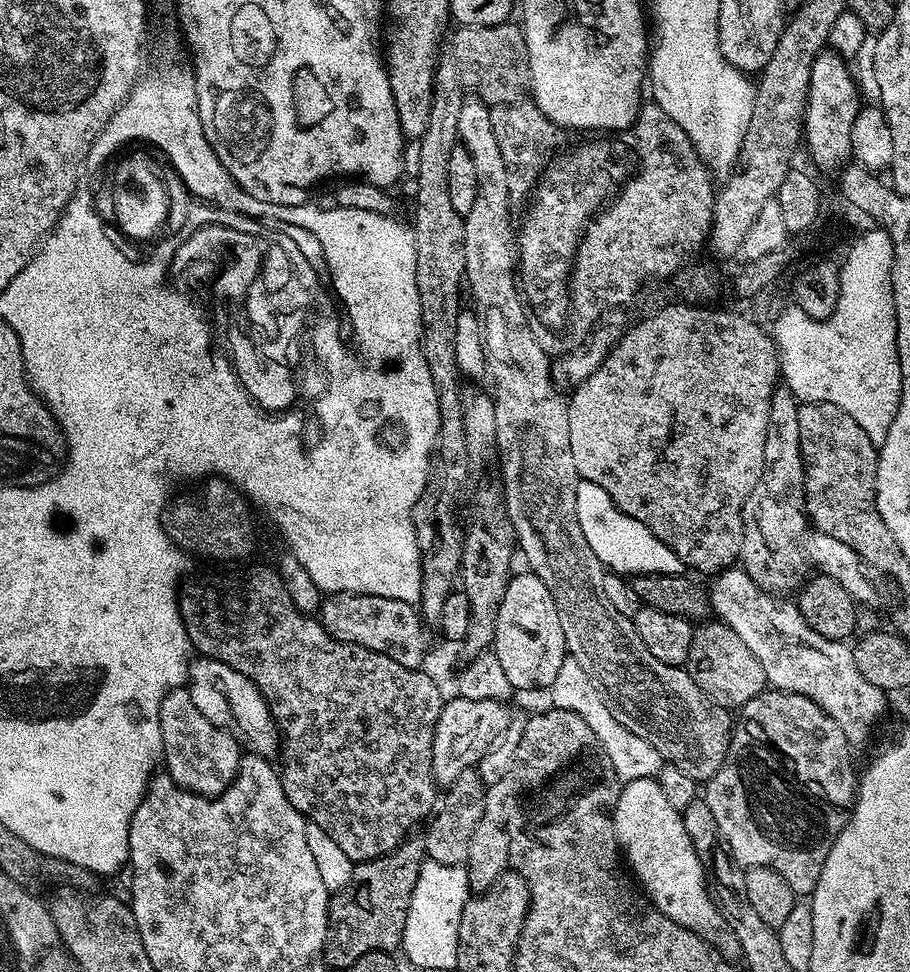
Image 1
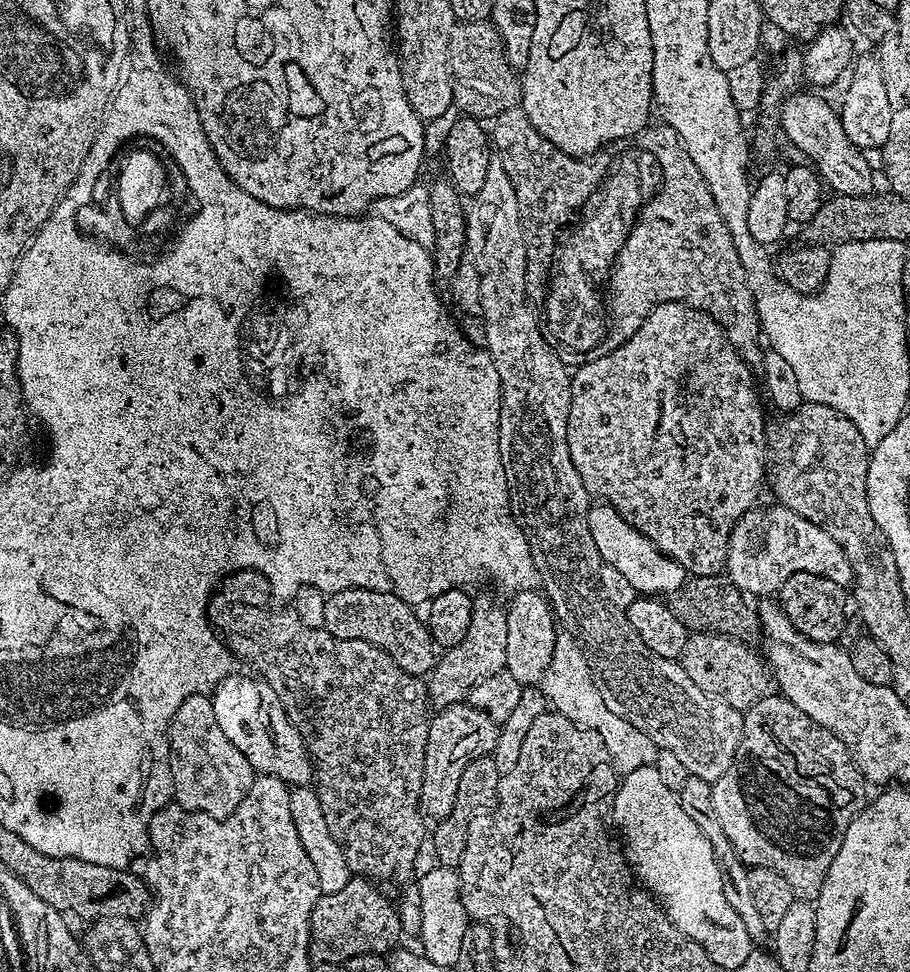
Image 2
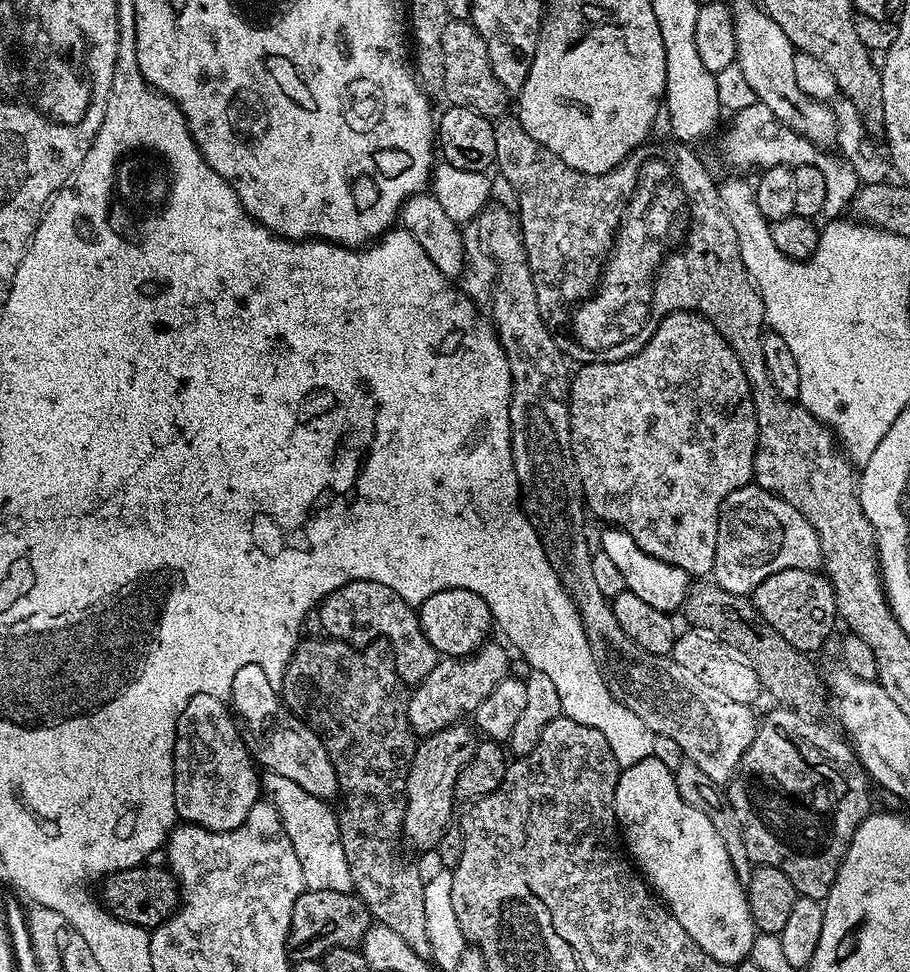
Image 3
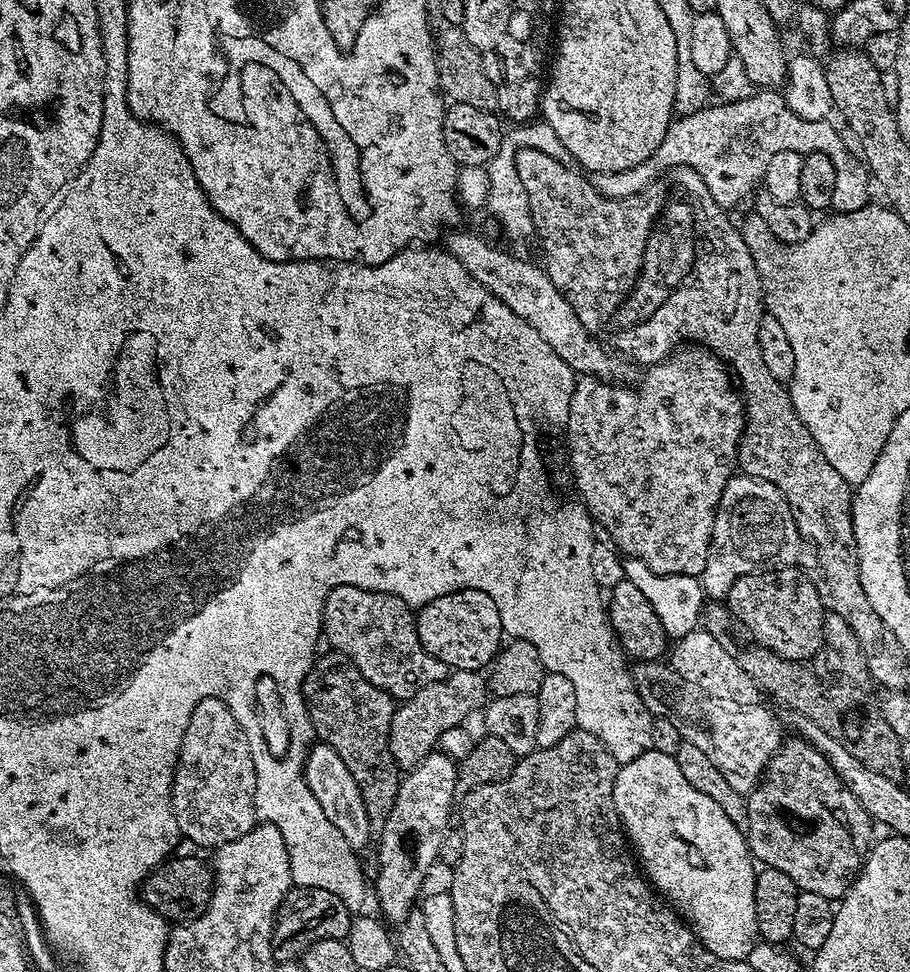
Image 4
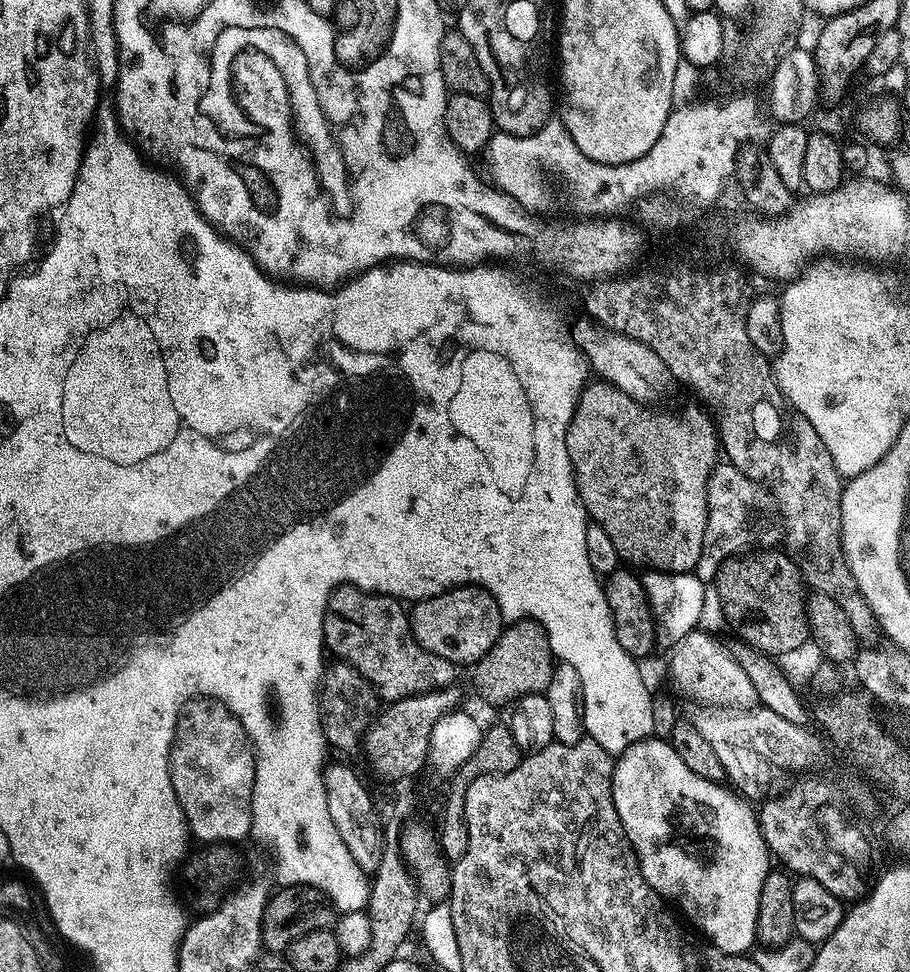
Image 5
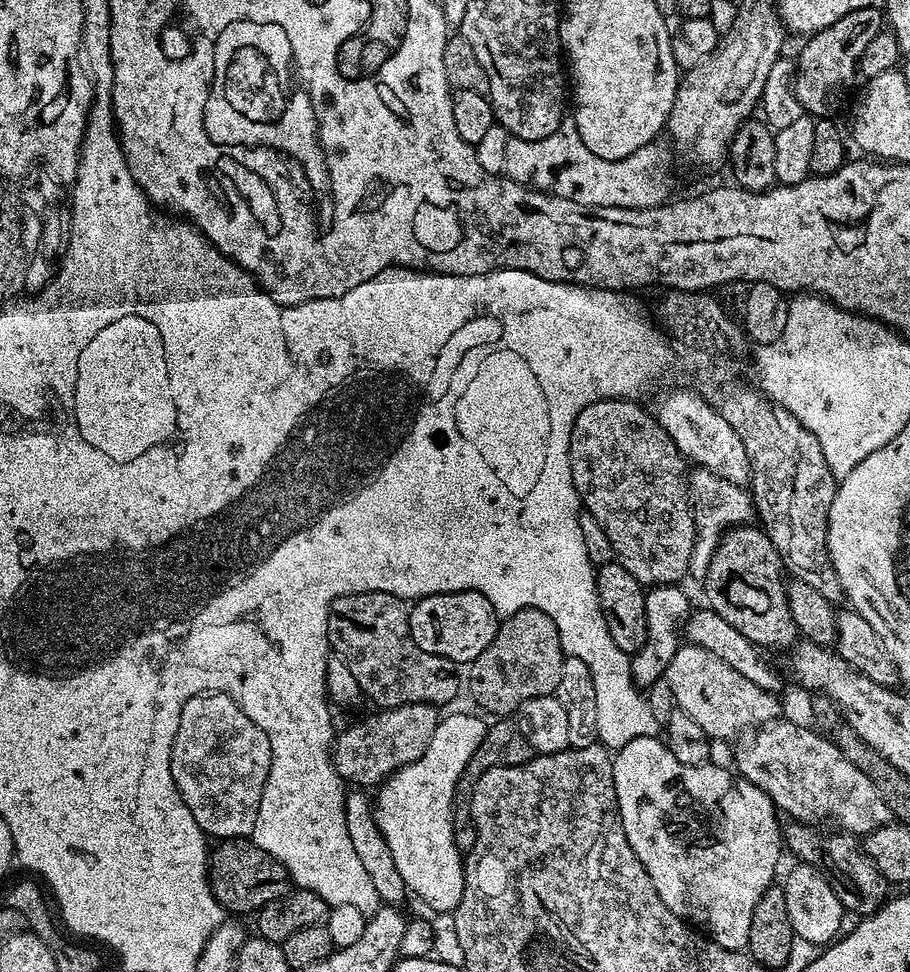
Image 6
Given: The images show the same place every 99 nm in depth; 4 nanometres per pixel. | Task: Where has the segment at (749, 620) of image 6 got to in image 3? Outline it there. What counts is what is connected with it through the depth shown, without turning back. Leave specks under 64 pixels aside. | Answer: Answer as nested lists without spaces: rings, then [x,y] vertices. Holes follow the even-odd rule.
[[[782,570],[778,574],[770,574],[766,582],[750,593],[750,599],[760,617],[770,622],[770,626],[786,638],[788,645],[805,654],[818,651],[827,642],[836,624],[838,628],[832,583],[816,570]]]

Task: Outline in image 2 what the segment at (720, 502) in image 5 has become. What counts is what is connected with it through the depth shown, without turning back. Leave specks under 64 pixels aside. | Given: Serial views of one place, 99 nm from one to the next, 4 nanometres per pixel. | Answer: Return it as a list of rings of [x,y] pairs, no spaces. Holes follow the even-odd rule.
[[[779,502],[773,505],[773,508],[749,508],[734,526],[728,543],[727,579],[752,598],[768,598],[779,593],[786,578],[799,572],[818,574],[842,586],[851,585],[850,558],[846,558],[842,546],[838,546],[826,530],[814,526],[814,522],[802,518],[794,510]]]

